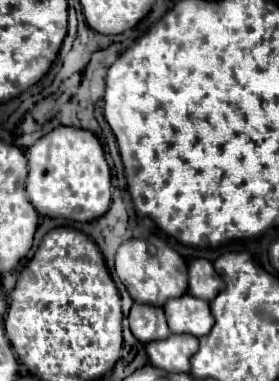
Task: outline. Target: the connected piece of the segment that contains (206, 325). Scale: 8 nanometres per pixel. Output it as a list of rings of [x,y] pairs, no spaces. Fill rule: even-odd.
[[[183,294],[181,298],[169,300],[163,308],[173,334],[193,334],[195,338],[201,338],[213,328],[215,320],[211,316],[209,302],[201,298]]]

